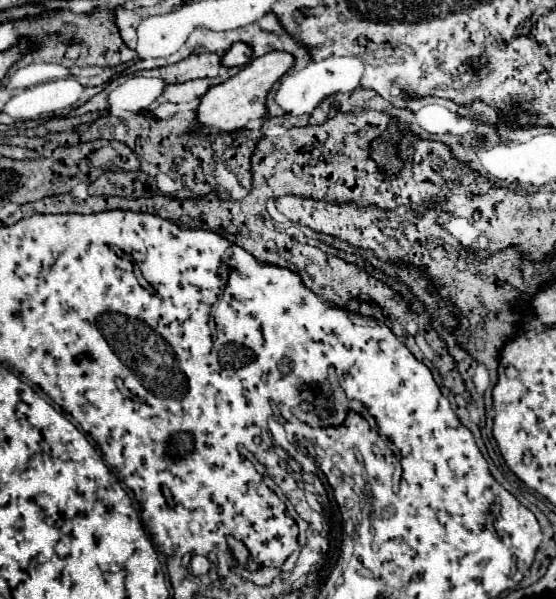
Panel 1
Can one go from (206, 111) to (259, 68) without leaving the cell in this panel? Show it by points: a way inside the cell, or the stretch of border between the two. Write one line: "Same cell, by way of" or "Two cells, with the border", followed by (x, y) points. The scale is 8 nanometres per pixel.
Same cell, by way of (230, 92)

